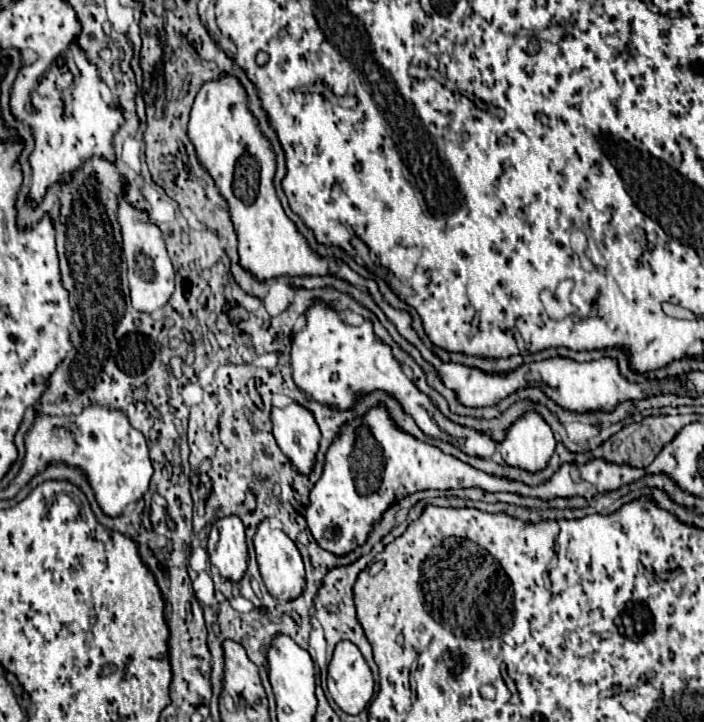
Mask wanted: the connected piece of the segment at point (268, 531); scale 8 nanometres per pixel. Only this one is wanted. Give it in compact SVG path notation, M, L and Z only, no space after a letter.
M263 519L257 527L253 545L255 545L259 571L261 571L261 577L265 581L267 591L273 597L287 599L287 601L299 597L299 593L303 591L303 585L305 585L305 567L303 567L303 559L301 559L299 549L295 547L295 543L281 529L273 529L269 519Z

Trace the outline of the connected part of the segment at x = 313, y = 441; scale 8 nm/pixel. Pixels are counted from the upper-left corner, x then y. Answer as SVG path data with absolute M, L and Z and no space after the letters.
M293 401L283 409L273 407L271 421L281 451L291 459L299 473L311 473L321 439L313 413Z

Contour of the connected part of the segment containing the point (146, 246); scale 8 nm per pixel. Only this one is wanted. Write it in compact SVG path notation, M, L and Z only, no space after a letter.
M125 199L117 205L117 221L121 225L123 235L123 253L129 265L129 285L131 285L131 303L135 309L143 313L153 313L155 309L161 309L171 293L173 293L173 279L175 271L171 267L165 241L161 237L161 231L157 225L153 225L147 217L147 211L141 211L127 203Z

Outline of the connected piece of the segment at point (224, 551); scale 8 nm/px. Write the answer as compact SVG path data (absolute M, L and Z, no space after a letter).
M229 515L219 519L209 533L209 561L219 573L231 581L239 581L247 569L245 527L239 517Z

